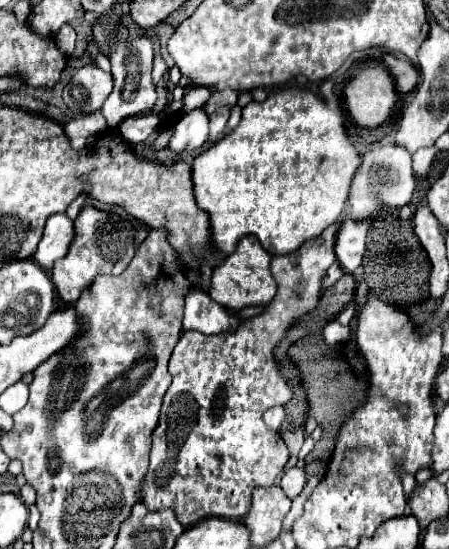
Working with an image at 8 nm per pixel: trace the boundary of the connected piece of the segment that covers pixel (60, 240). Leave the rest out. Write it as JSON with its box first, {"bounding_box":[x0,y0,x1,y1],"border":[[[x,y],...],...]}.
{"bounding_box":[34,212,74,270],"border":[[[66,212],[62,214],[52,214],[48,220],[46,220],[46,226],[44,226],[44,236],[38,244],[38,250],[34,254],[34,260],[50,270],[52,264],[60,258],[64,258],[68,254],[68,246],[70,242],[74,240],[74,222],[66,216]]]}

